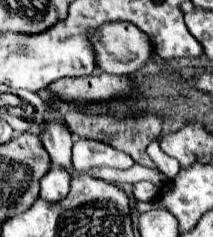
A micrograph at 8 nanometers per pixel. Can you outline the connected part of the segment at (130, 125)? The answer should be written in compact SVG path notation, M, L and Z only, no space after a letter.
M79 110L73 112L65 112L63 114L63 124L71 130L71 134L75 134L77 138L91 138L91 140L101 140L107 142L109 146L115 146L117 150L129 154L137 164L141 166L155 166L151 162L151 158L147 156L145 148L157 140L161 136L161 120L155 116L141 116L141 118L125 118L125 120L117 120L113 116L91 116L91 114L83 114Z

